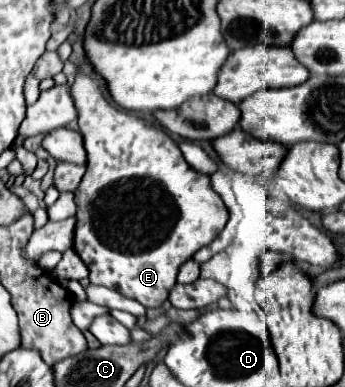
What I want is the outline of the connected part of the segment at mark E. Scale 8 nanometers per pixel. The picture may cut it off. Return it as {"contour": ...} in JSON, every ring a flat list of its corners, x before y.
{"contour":[[81,71,75,73,71,97,79,113,79,131,87,151,87,173,75,195,75,251,83,263,89,265,91,283,115,289,145,307,161,307,177,283,179,267,219,235,229,219,227,209,221,197,211,189,209,175,197,173,187,165,171,135,159,125,111,105,95,77]]}

